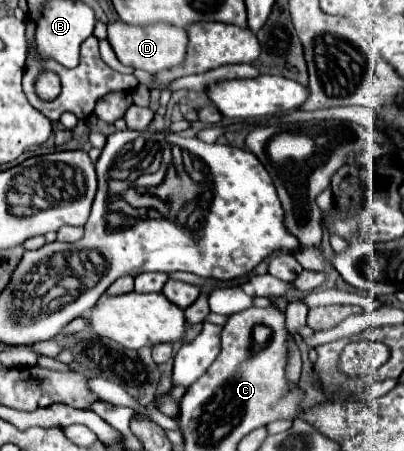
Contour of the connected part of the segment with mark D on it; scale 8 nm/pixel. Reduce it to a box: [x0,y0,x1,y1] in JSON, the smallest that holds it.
[108,21,188,75]

